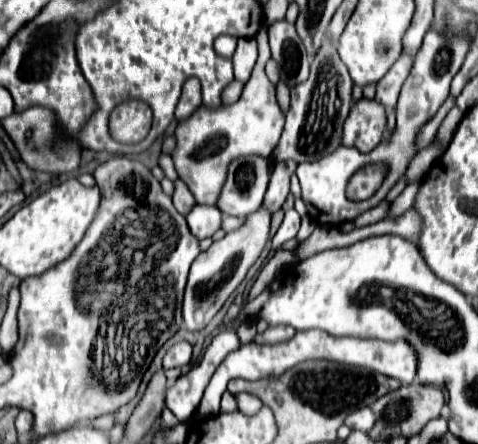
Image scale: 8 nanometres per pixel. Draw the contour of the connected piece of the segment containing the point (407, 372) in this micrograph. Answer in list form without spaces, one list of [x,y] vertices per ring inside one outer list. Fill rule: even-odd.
[[[303,330],[297,332],[291,340],[279,342],[279,344],[243,344],[239,350],[231,352],[227,360],[219,364],[215,370],[209,386],[205,388],[203,400],[197,408],[197,418],[205,420],[219,414],[219,400],[225,392],[225,386],[231,378],[245,378],[245,380],[263,380],[267,376],[279,376],[285,372],[285,368],[291,368],[303,360],[339,360],[343,364],[361,364],[363,368],[371,368],[373,372],[387,374],[391,378],[397,378],[403,384],[411,384],[417,374],[417,354],[415,348],[403,338],[395,342],[385,340],[367,340],[367,338],[353,338],[353,336],[333,336],[321,330]]]

